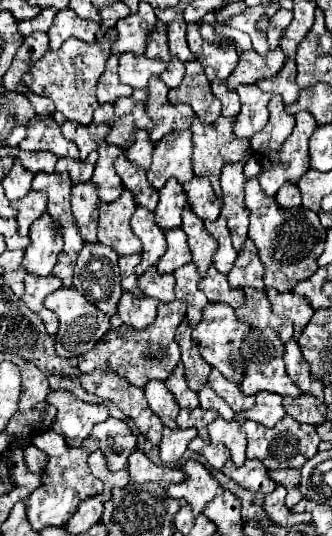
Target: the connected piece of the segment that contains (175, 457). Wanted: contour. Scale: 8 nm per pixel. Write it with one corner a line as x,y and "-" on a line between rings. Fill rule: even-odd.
164,428
164,438
160,442
160,460
168,466
176,464
194,436
196,436
194,428
174,428
174,430

